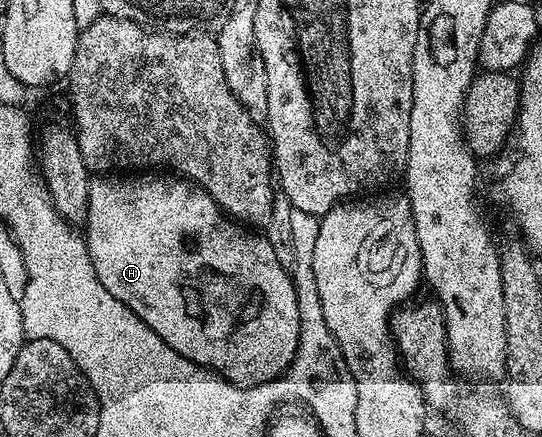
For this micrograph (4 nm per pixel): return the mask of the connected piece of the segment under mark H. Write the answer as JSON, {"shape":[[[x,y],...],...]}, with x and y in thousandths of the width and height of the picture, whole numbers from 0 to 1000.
{"shape":[[[179,398],[164,414],[153,538],[157,570],[162,572],[168,600],[175,609],[175,627],[183,627],[183,645],[190,645],[190,654],[197,654],[197,664],[212,673],[220,691],[238,698],[240,709],[258,732],[271,737],[271,746],[279,746],[279,755],[286,755],[286,764],[293,764],[301,783],[308,783],[308,792],[315,792],[325,805],[338,810],[338,819],[360,828],[369,842],[384,842],[415,870],[439,879],[443,888],[461,888],[478,883],[485,874],[500,874],[533,844],[548,815],[552,792],[552,746],[555,744],[552,703],[535,616],[520,609],[507,572],[500,572],[500,558],[489,549],[487,538],[474,533],[472,540],[467,533],[472,529],[419,499],[417,487],[410,485],[408,474],[380,444],[378,432],[363,428],[347,407],[328,407],[319,398],[216,400],[223,398]]]}

